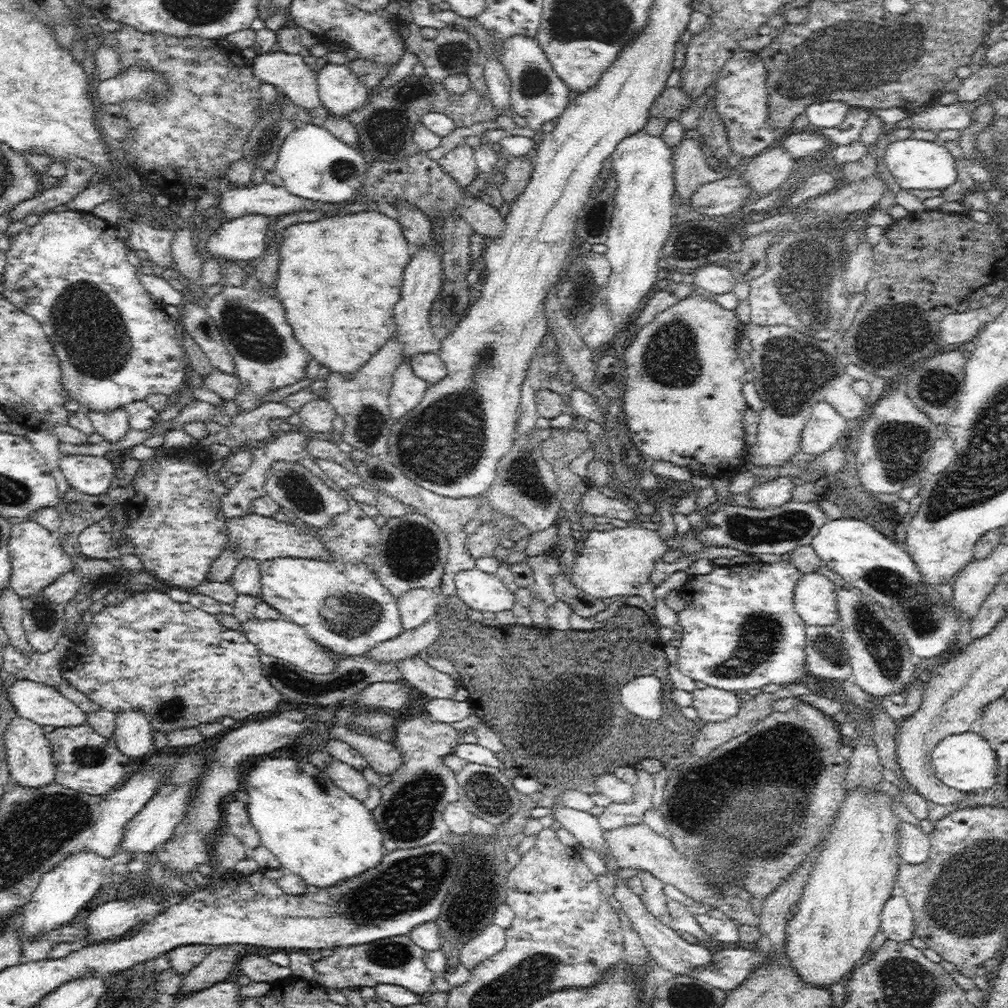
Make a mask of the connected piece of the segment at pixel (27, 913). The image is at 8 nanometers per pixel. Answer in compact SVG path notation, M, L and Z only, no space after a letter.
M121 850L108 858L100 857L100 855L88 851L78 851L73 855L68 855L67 859L62 860L50 872L42 875L31 900L21 909L23 922L19 924L18 930L22 933L22 942L28 937L37 937L58 929L71 921L80 909L86 908L86 902L92 900L94 894L98 894L106 882L110 882L114 874L115 864L128 863L131 860L140 858L147 860L155 852L154 850L140 855Z

